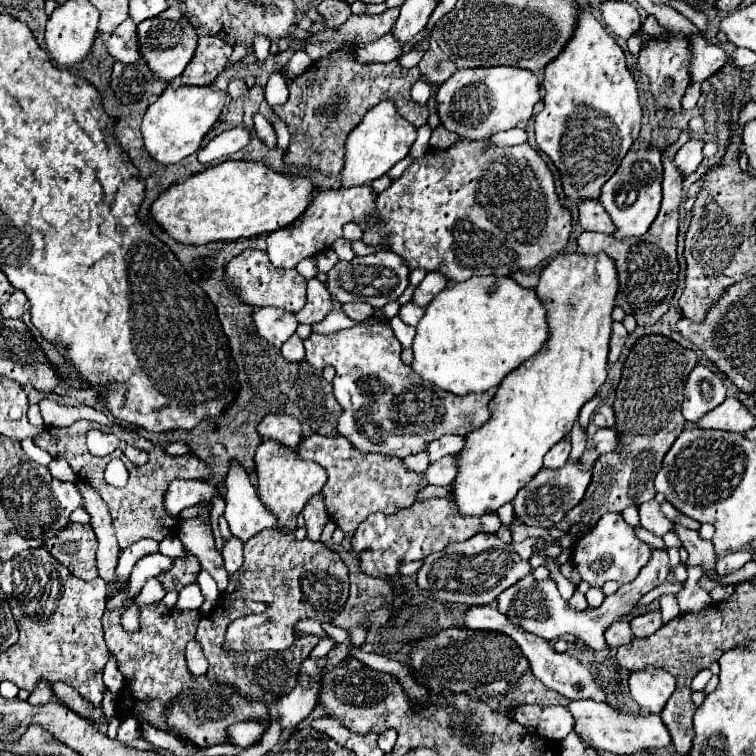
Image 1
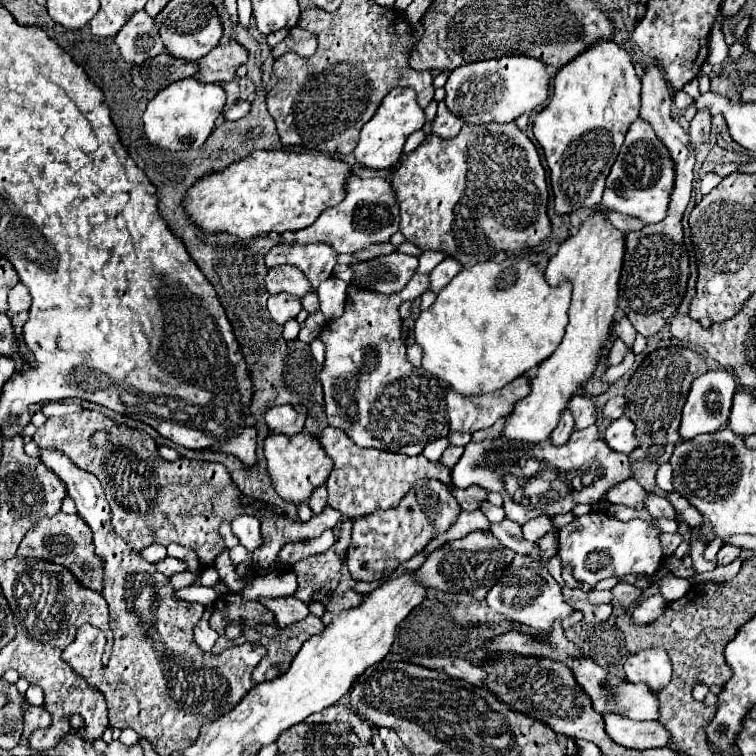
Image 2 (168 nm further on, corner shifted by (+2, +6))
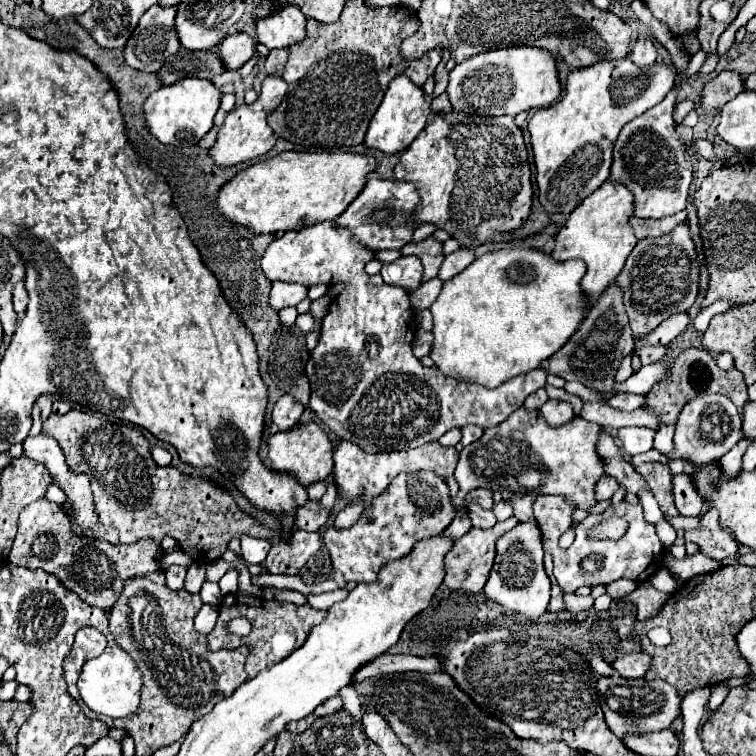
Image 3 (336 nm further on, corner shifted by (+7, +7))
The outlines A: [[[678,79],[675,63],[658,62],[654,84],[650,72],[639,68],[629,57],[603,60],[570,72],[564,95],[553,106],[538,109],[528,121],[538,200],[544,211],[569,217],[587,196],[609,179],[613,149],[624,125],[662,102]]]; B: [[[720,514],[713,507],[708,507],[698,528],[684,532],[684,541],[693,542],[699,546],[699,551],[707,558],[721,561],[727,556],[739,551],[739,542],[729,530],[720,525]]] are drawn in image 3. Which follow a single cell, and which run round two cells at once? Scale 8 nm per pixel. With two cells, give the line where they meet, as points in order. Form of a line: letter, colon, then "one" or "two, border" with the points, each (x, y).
A: one
B: one

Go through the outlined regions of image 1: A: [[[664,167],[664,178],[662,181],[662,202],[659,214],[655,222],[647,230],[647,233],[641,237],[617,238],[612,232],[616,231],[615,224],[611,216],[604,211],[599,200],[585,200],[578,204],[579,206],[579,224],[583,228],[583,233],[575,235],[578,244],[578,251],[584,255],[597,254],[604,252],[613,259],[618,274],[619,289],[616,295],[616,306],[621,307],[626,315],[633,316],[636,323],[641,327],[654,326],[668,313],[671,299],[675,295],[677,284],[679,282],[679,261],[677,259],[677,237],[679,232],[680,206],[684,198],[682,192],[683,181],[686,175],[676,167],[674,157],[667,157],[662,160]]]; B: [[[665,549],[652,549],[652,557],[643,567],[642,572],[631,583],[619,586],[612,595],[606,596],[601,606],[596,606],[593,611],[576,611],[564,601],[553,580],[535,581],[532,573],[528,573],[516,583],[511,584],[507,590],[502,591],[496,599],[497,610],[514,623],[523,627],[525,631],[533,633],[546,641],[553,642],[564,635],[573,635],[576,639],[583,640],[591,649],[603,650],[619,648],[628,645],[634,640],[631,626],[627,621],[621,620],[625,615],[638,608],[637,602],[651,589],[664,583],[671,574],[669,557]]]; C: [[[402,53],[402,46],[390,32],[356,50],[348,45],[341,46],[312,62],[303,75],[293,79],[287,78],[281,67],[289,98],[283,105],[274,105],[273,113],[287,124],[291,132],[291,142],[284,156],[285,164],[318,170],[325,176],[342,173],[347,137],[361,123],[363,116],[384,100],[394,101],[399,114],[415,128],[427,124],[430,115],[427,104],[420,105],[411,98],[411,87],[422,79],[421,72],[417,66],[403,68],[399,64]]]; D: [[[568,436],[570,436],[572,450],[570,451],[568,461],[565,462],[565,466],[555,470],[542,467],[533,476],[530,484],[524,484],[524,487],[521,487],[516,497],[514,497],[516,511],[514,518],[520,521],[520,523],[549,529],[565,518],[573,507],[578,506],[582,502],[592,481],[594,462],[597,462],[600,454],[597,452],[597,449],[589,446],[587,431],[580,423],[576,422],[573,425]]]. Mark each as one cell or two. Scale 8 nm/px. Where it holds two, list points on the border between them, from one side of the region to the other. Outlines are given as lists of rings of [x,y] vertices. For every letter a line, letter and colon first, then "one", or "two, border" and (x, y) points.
A: two, border (583, 232), (586, 230), (611, 234)
B: two, border (620, 619), (615, 620), (604, 631), (603, 637), (609, 647)
C: two, border (355, 50), (355, 56), (363, 62), (398, 60)
D: two, border (589, 446), (577, 459), (568, 460)

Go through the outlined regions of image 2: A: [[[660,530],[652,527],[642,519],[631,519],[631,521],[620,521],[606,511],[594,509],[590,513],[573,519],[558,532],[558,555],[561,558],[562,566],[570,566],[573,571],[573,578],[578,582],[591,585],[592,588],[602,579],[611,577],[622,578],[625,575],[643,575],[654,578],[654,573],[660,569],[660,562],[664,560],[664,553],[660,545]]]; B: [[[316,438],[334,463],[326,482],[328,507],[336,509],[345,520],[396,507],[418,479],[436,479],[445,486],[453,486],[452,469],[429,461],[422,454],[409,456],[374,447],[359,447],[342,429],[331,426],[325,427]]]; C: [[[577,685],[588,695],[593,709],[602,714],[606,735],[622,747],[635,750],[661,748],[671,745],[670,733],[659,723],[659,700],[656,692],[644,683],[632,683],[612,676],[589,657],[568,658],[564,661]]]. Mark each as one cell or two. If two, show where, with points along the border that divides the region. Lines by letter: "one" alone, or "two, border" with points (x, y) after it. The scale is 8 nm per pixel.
A: one
B: one
C: two, border (602, 714), (604, 712), (618, 712), (636, 720), (657, 720)

